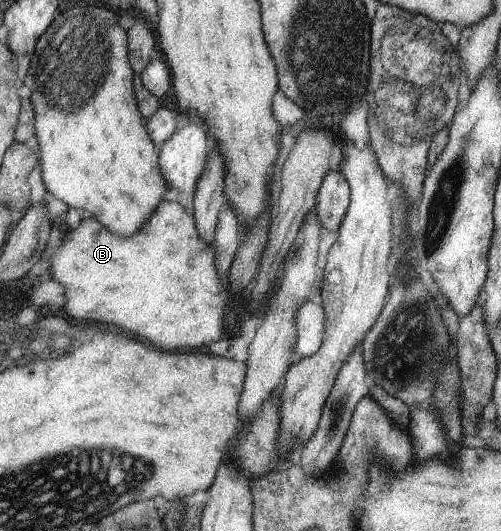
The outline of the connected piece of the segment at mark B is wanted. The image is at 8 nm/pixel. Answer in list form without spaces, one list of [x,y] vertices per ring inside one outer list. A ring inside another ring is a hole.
[[[162,200],[157,209],[154,210],[153,215],[150,215],[148,222],[150,222],[150,232],[148,232],[148,224],[146,224],[136,234],[132,234],[128,238],[114,236],[114,232],[106,230],[105,225],[92,216],[83,218],[75,229],[64,232],[65,235],[62,238],[62,243],[49,258],[51,263],[49,271],[51,271],[50,276],[52,276],[52,280],[60,282],[66,288],[66,292],[64,292],[64,296],[66,296],[64,310],[72,318],[76,318],[76,320],[92,320],[92,322],[106,322],[106,324],[120,326],[120,328],[124,328],[124,330],[128,330],[128,332],[132,332],[132,334],[136,334],[140,338],[150,340],[150,344],[166,348],[166,350],[182,350],[182,348],[208,346],[211,342],[224,339],[230,329],[236,328],[237,330],[237,326],[243,321],[243,318],[253,314],[253,309],[249,302],[250,298],[248,298],[248,294],[234,295],[229,290],[229,282],[224,281],[216,270],[216,250],[213,248],[213,244],[207,245],[198,236],[196,218],[191,213],[186,212],[184,207],[177,201]]]

